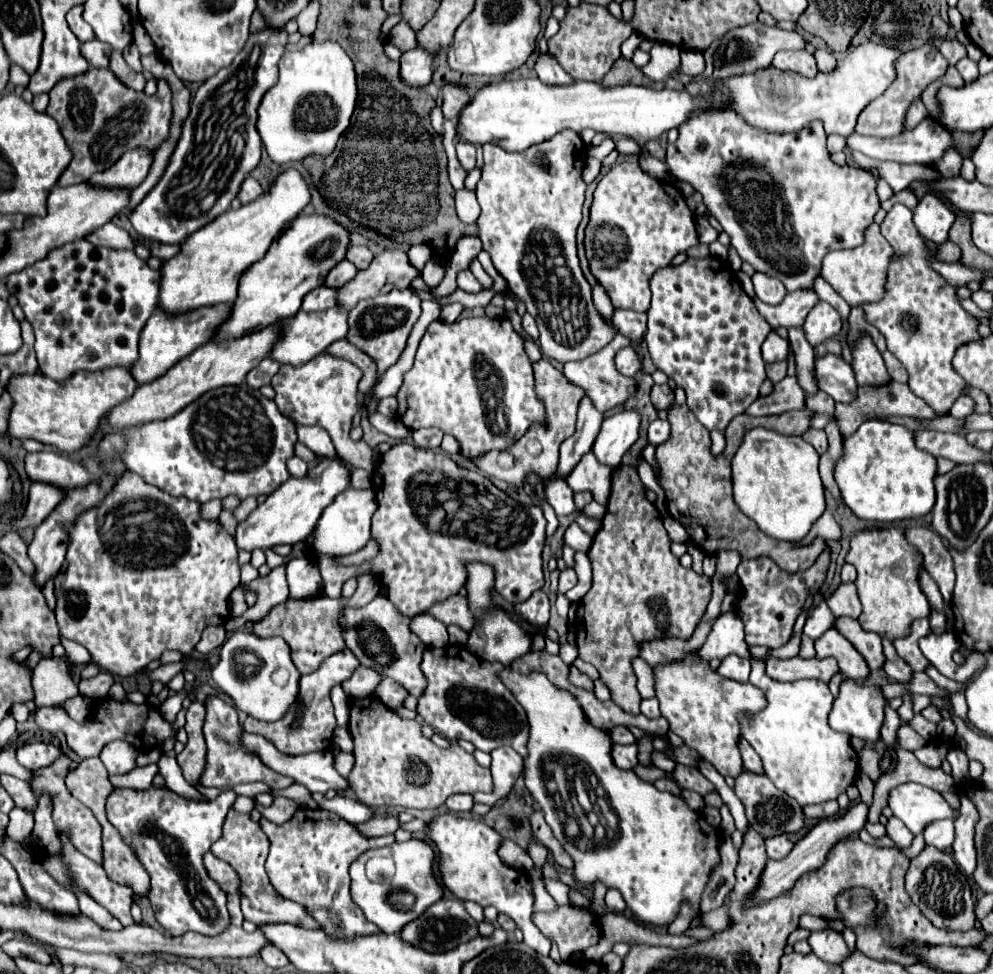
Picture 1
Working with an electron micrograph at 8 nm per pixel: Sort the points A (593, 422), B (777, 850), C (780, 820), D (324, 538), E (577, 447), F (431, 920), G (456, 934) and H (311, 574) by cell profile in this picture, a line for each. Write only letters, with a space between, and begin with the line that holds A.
A E
B
C
D
F G
H

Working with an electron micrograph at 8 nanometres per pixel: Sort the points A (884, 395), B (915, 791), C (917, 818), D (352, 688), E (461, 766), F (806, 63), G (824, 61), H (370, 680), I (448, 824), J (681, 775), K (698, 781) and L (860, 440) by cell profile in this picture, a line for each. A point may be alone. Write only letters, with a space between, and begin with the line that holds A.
A
B C
D H
E
F
G
I
J K
L

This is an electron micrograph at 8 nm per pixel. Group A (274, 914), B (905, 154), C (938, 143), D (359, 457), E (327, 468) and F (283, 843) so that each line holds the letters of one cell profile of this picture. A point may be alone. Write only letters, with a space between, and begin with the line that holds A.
A
B C
D
E
F

